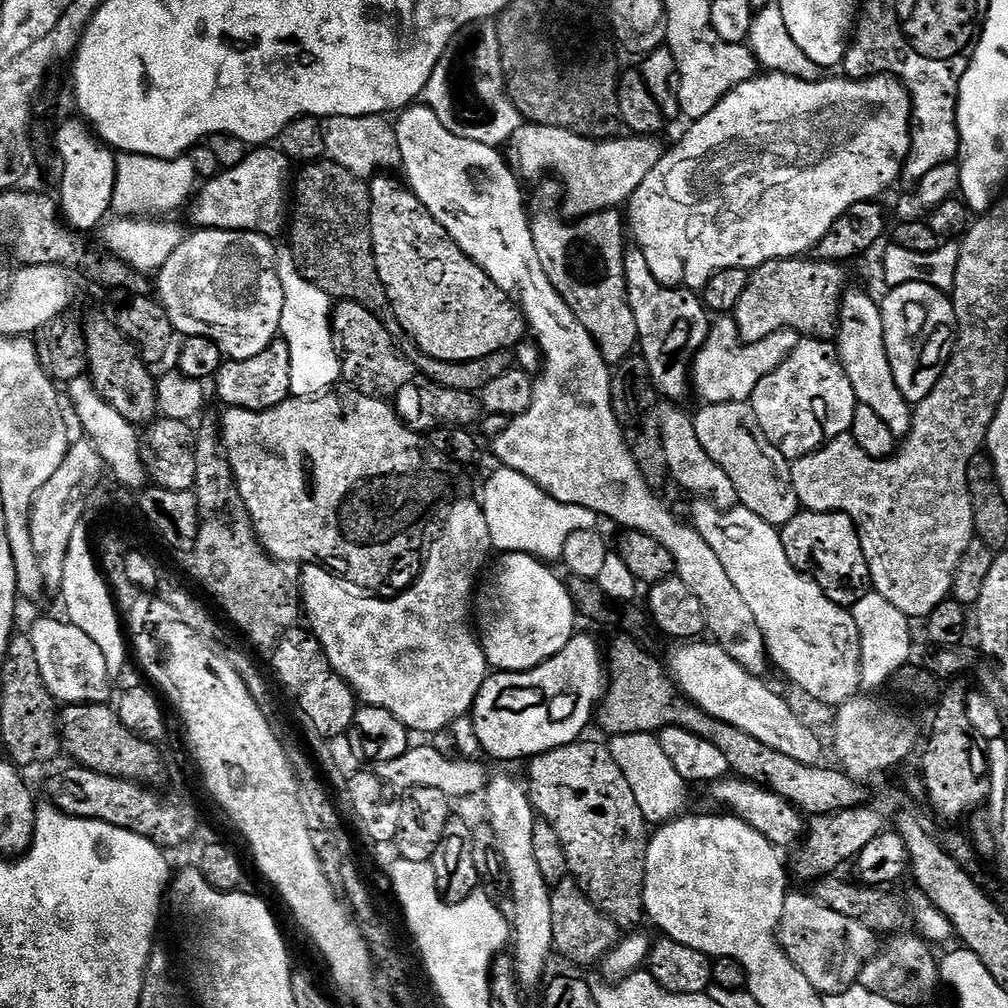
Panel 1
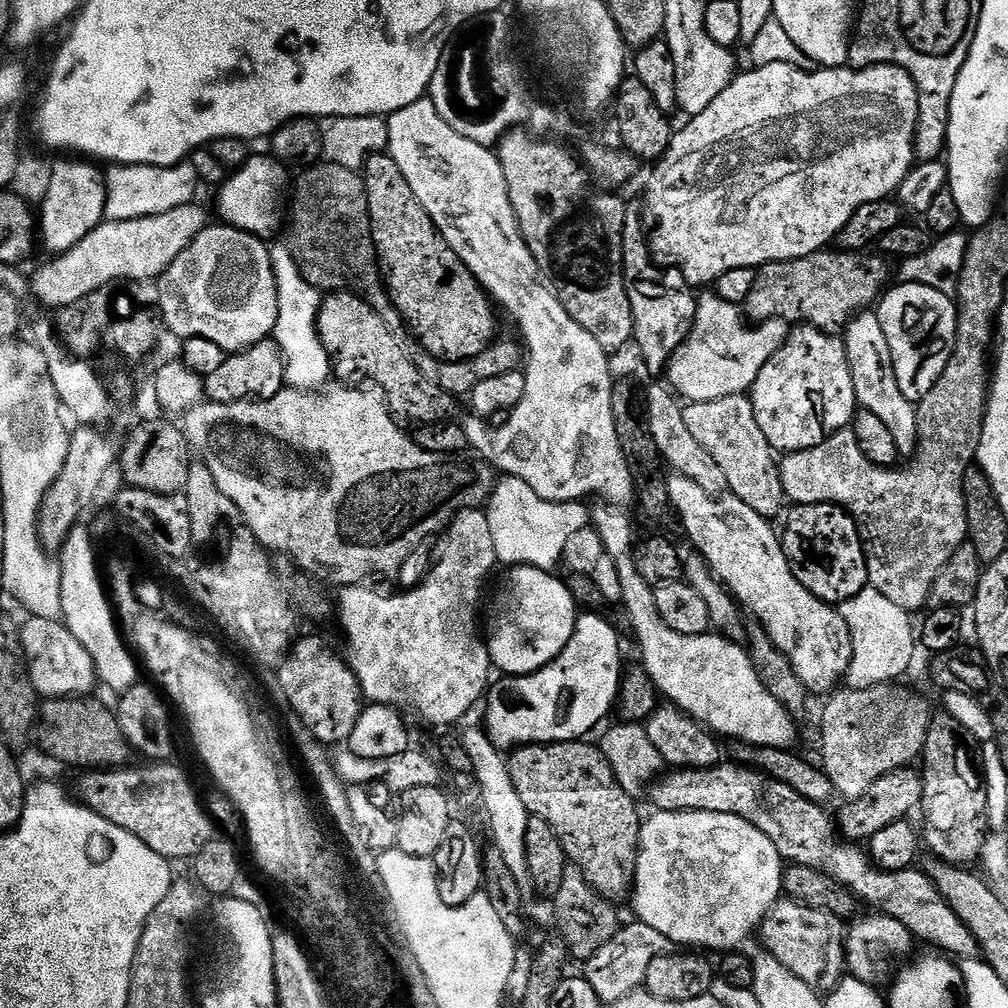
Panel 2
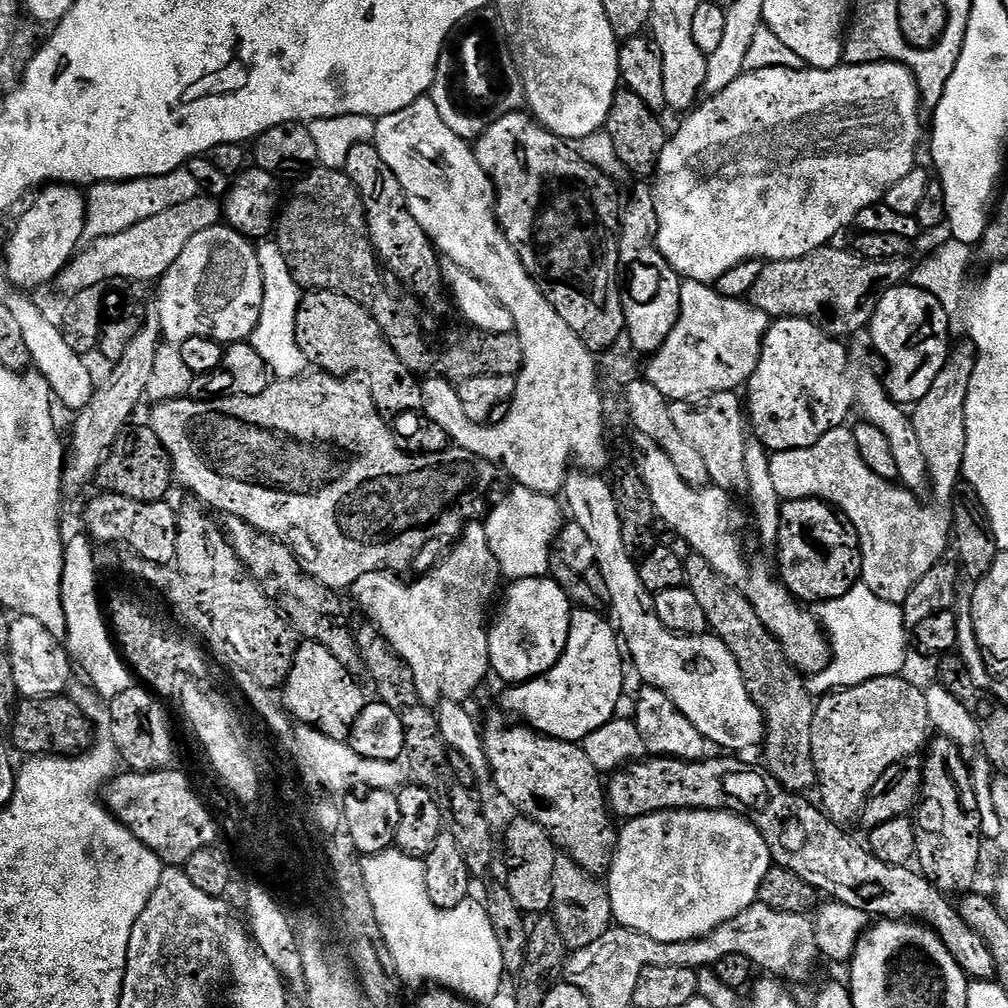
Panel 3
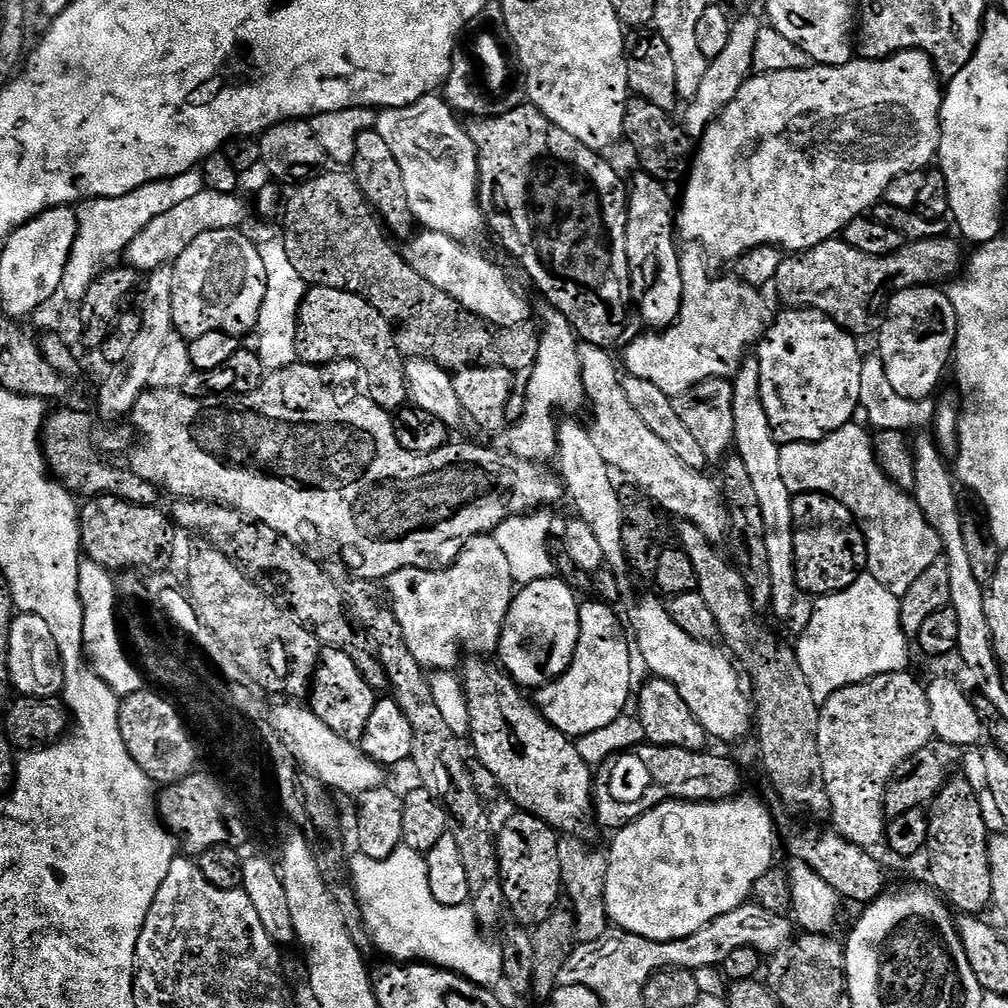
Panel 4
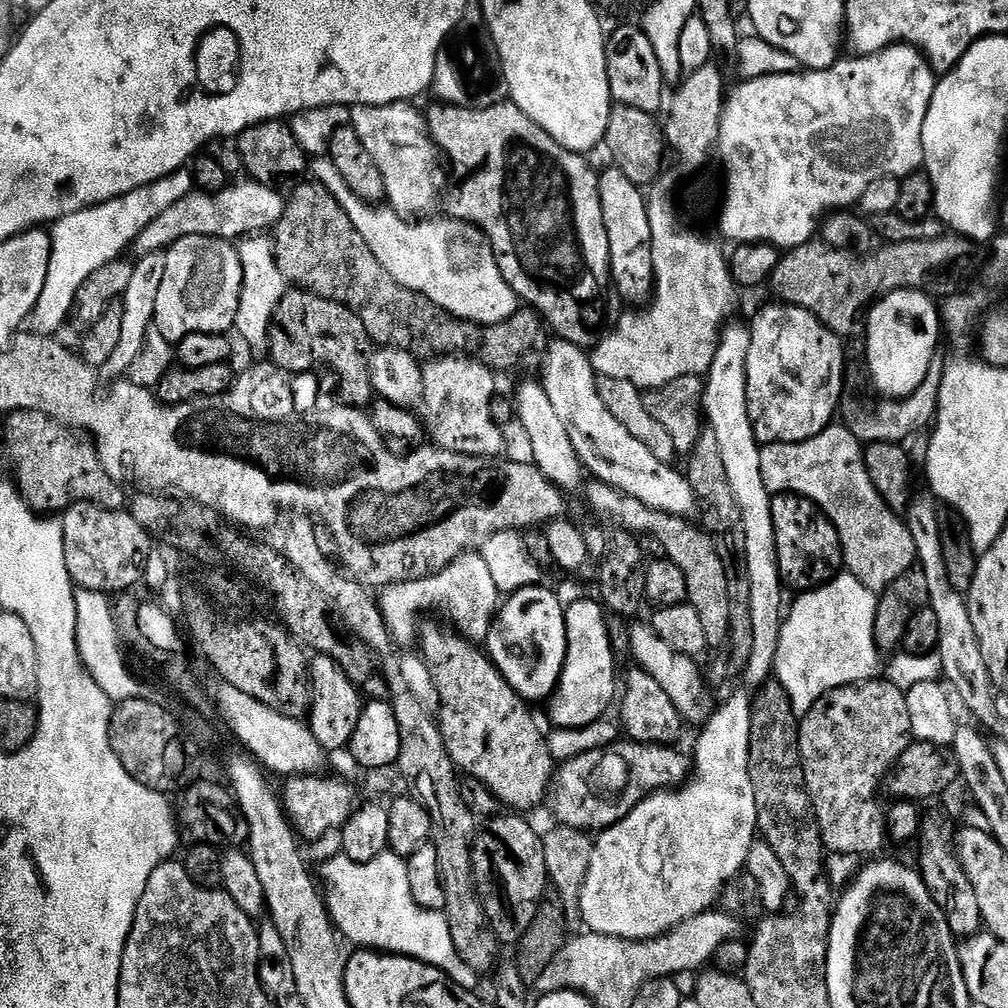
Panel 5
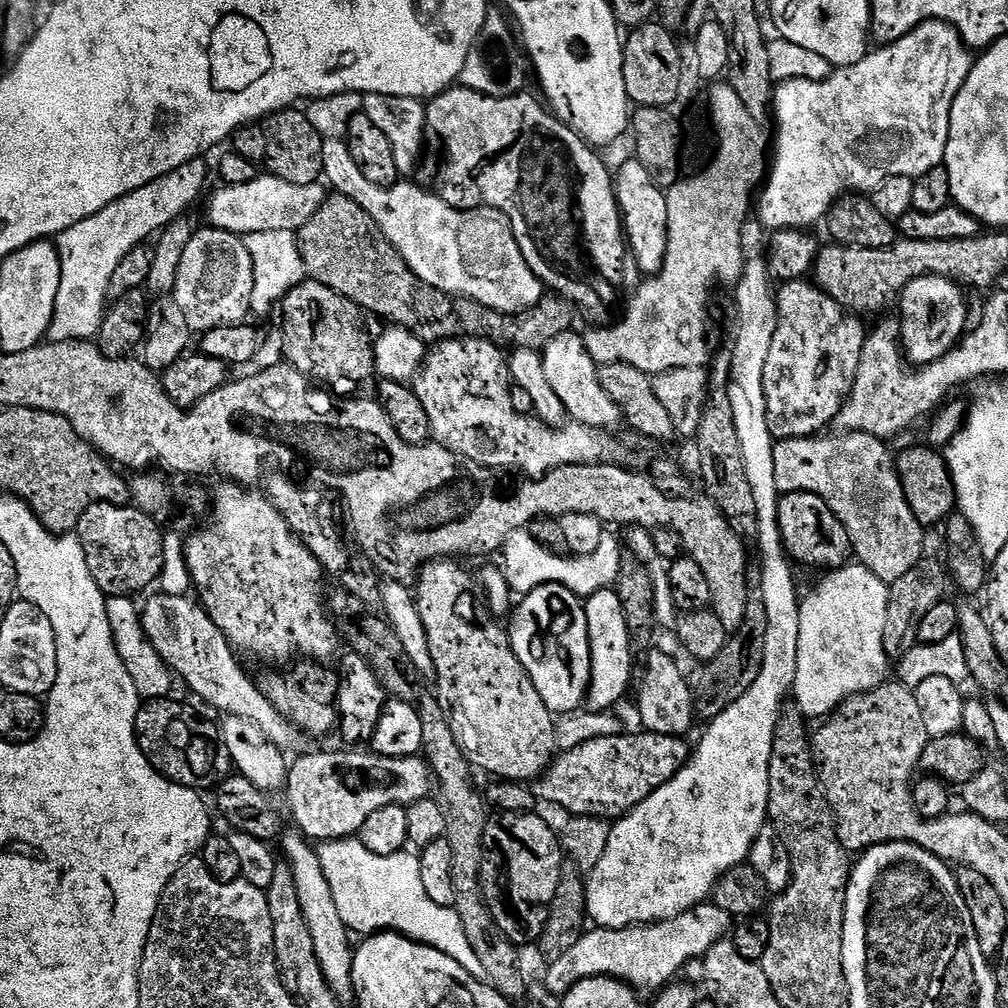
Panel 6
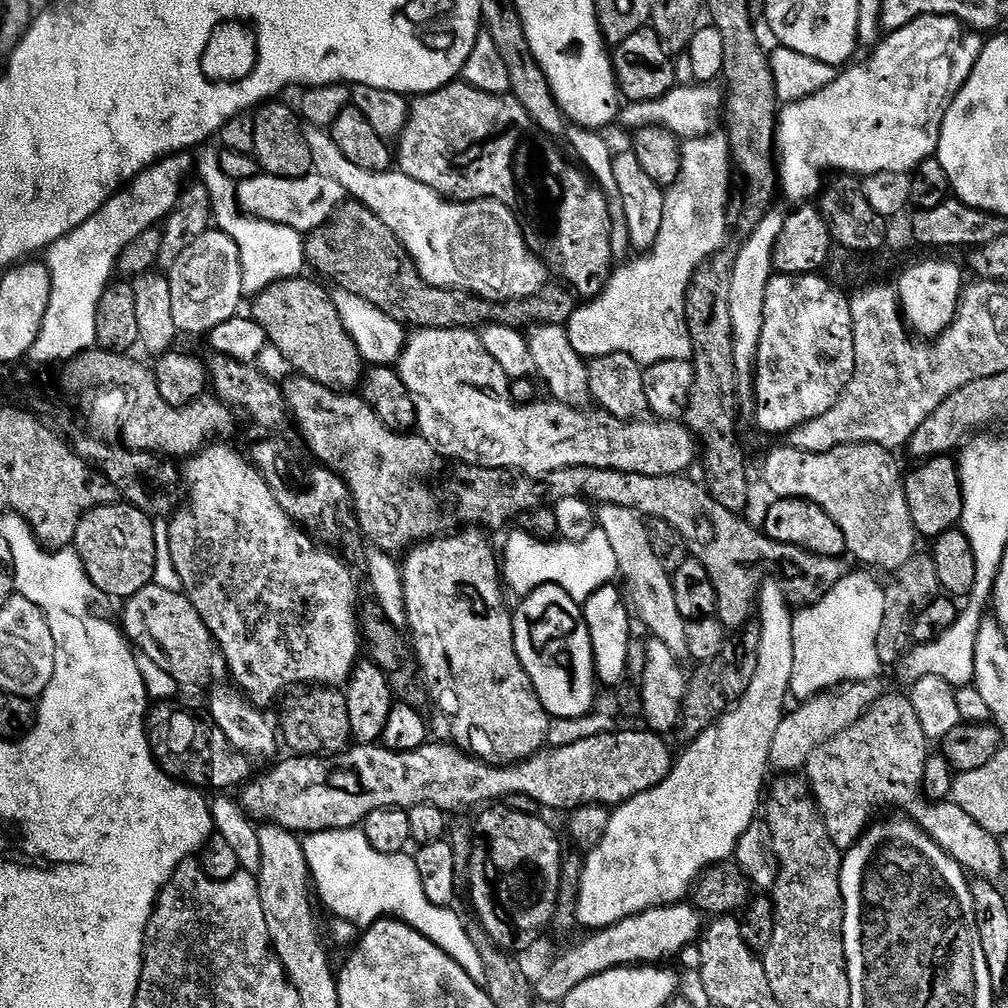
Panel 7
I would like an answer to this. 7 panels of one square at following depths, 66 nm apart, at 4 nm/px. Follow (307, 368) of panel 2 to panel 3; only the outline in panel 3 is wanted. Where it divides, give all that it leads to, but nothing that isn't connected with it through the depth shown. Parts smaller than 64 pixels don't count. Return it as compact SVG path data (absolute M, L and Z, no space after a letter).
M278 244L259 245L260 265L264 267L264 302L260 314L260 322L256 325L255 332L250 337L250 342L262 354L269 369L273 373L282 372L285 377L299 377L305 371L303 360L305 349L296 345L298 342L298 314L302 299L303 289L294 277L293 269L285 249Z

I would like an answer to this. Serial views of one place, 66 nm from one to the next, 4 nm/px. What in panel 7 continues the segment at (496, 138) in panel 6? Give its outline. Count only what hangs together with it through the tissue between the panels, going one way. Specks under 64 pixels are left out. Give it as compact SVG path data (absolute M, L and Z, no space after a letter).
M463 82L445 84L436 92L425 92L417 95L411 101L408 110L408 122L403 134L398 141L398 147L394 152L394 160L398 165L398 171L414 178L414 182L422 182L422 186L430 186L430 190L454 190L462 188L466 184L456 184L454 172L444 170L444 166L452 164L452 160L440 160L448 158L448 154L468 148L470 144L482 140L488 136L490 130L502 128L516 118L522 118L526 110L520 105L516 97L511 94L495 96L489 92L483 92Z

